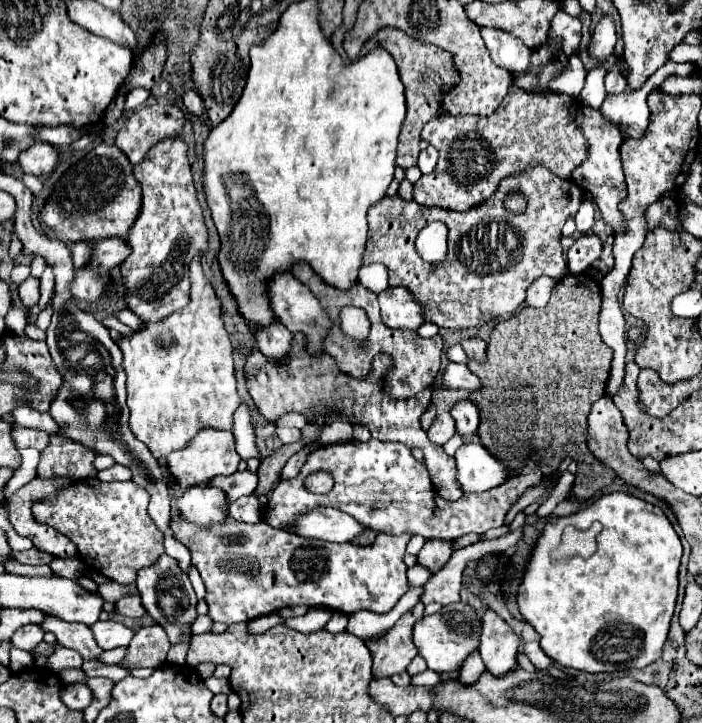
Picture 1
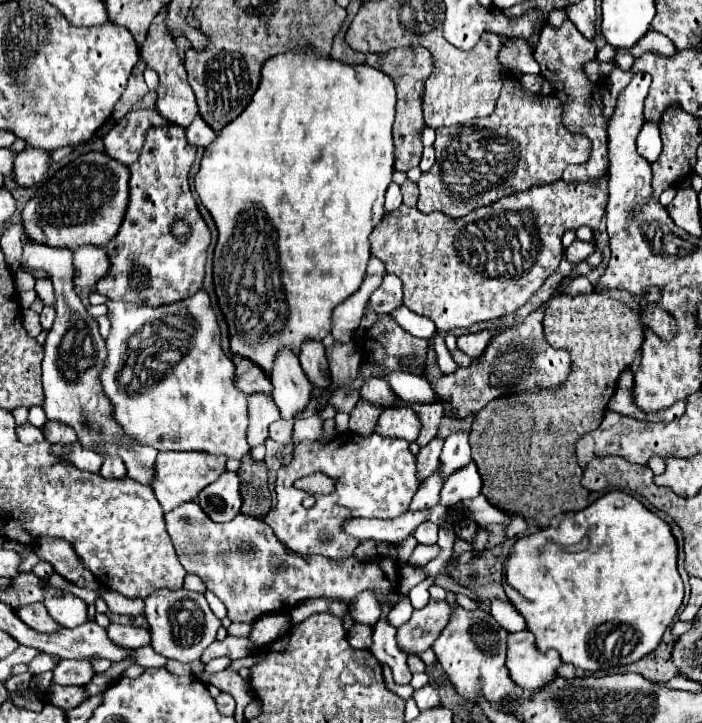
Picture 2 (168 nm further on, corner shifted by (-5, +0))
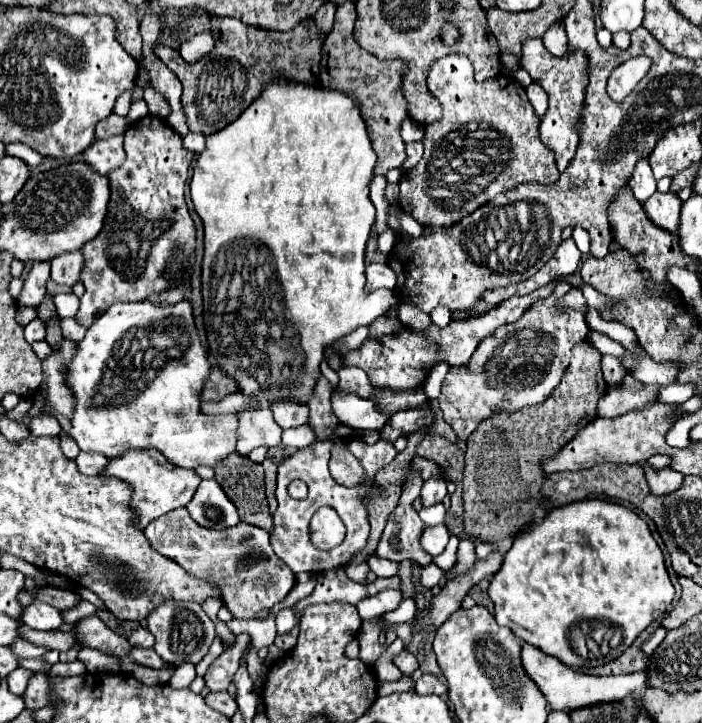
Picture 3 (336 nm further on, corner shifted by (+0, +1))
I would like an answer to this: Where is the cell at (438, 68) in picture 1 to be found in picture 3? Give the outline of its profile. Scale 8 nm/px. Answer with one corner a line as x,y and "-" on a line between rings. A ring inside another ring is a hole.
344,1
336,7
334,27
324,41
324,59
320,71
320,83
324,87
342,89
350,93
360,103
362,117
366,121
370,139
374,141
374,151
378,153
378,161
374,167
376,175
386,175
394,167
402,167
406,159
406,143
400,137
400,125
408,117
406,99
402,93
402,81
406,73
406,61
382,61
370,53
366,53
352,37
356,21
356,7
350,1

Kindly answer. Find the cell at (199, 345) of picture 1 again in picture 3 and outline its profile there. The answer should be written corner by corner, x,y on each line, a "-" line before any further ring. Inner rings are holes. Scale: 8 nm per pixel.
152,301
110,305
98,319
94,319
86,337
80,341
68,373
70,389
74,389
74,397
78,397
70,437
86,453
118,457
128,449
156,447
170,463
196,469
200,465
216,467
218,461
236,449
238,417
204,415
200,409
200,395
212,373
212,365
208,361
208,349
200,341
190,301
178,301
174,305
158,305

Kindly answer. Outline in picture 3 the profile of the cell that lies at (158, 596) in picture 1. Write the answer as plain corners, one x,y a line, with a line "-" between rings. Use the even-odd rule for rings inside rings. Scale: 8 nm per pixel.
164,601
150,613
146,621
148,621
148,629
156,637
154,651
166,663
174,663
174,665
182,665
186,661
198,663
208,653
216,637
214,621
194,601

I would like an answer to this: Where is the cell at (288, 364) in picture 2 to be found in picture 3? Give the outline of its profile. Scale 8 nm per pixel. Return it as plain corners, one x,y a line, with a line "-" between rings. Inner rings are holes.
294,399
292,401
274,401
274,403
270,403
270,411
274,413
274,419
282,429
298,427
308,421
308,407

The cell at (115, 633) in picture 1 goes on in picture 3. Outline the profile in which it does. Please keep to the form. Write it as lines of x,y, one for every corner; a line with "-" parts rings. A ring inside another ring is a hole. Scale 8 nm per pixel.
138,627
136,631
128,633
126,639
134,647
152,647
154,645
154,635
148,629
144,629
144,627

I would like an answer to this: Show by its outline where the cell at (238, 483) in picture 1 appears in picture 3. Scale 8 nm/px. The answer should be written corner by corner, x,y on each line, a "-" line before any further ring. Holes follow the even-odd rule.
216,479
202,481
186,509
198,525
208,529
224,529
240,521
234,505
230,503

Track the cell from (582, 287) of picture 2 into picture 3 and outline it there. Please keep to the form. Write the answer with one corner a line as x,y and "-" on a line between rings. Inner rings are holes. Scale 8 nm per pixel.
560,279
552,295
538,299
518,319
518,323
504,325
486,337
466,365
450,367
438,401
444,413
444,421
462,441
466,441
478,423
492,413
510,413
524,405
542,403
558,387
564,371
570,365
572,345
586,339
588,335
588,325
580,313
574,313
572,309
558,309
558,297
564,297
570,289
572,285

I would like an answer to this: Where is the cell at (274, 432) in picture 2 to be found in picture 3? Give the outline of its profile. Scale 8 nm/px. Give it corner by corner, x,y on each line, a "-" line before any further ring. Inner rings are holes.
260,405
258,411
246,409
238,415
238,445
236,451
242,455
248,455
254,447
260,445
268,445
268,447
276,447
280,445
280,435
282,435
282,427
276,425
268,405

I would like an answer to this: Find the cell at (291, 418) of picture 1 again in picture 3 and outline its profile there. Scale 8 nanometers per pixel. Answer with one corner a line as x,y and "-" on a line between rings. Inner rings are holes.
340,369
338,375
340,375
340,383
336,387
338,391
354,393
354,395
358,395
362,399
368,397
370,381
368,381
368,375
362,369

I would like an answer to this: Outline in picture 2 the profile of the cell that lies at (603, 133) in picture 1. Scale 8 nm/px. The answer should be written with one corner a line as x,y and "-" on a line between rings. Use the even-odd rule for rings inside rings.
565,20
561,28
553,28
553,26
545,26
545,30
541,32
539,38
539,46
535,50
535,60
541,66
541,76
545,80
551,82
551,86
555,88
555,96
563,102
563,124
571,126
573,132
583,134
591,140
591,158
587,160
587,164
581,166
567,166
563,172
563,180
573,182
573,180
595,180
601,178
607,168
609,168
609,158
607,158
607,124
605,118
601,114
603,106
601,106
601,94
599,94
599,86
595,82
591,82
585,76
583,66
591,60
597,60
597,46
595,42
587,40
583,34
579,34
579,30

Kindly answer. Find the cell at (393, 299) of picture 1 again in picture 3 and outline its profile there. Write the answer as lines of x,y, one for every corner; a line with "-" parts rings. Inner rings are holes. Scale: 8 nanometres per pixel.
370,263
366,267
366,291
372,293
376,289
394,289
396,275
386,263

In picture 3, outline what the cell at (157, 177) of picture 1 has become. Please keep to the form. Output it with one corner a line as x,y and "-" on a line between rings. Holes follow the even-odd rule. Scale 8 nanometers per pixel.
146,115
140,121
134,121
126,129
126,161
108,173
110,179
110,205
108,205
108,215
106,215
106,225
102,227
102,233
90,241
90,245
82,247
82,253
86,257
86,269
82,273
82,283
86,287
86,293
80,299
80,309
76,313
76,321
80,325
90,325
94,321
94,311
96,309
108,309
112,303
118,301
146,301
152,299
164,291
170,289
174,283
184,283
188,279
188,269
190,261
194,257
196,249
196,227
194,221
188,213
188,205
184,199
184,185
188,179
188,169
194,159
194,153
186,151
182,147
182,137
166,125
164,119
156,115
-
182,249
184,253
176,257
184,269
180,269
176,279
166,279
164,267
166,263

